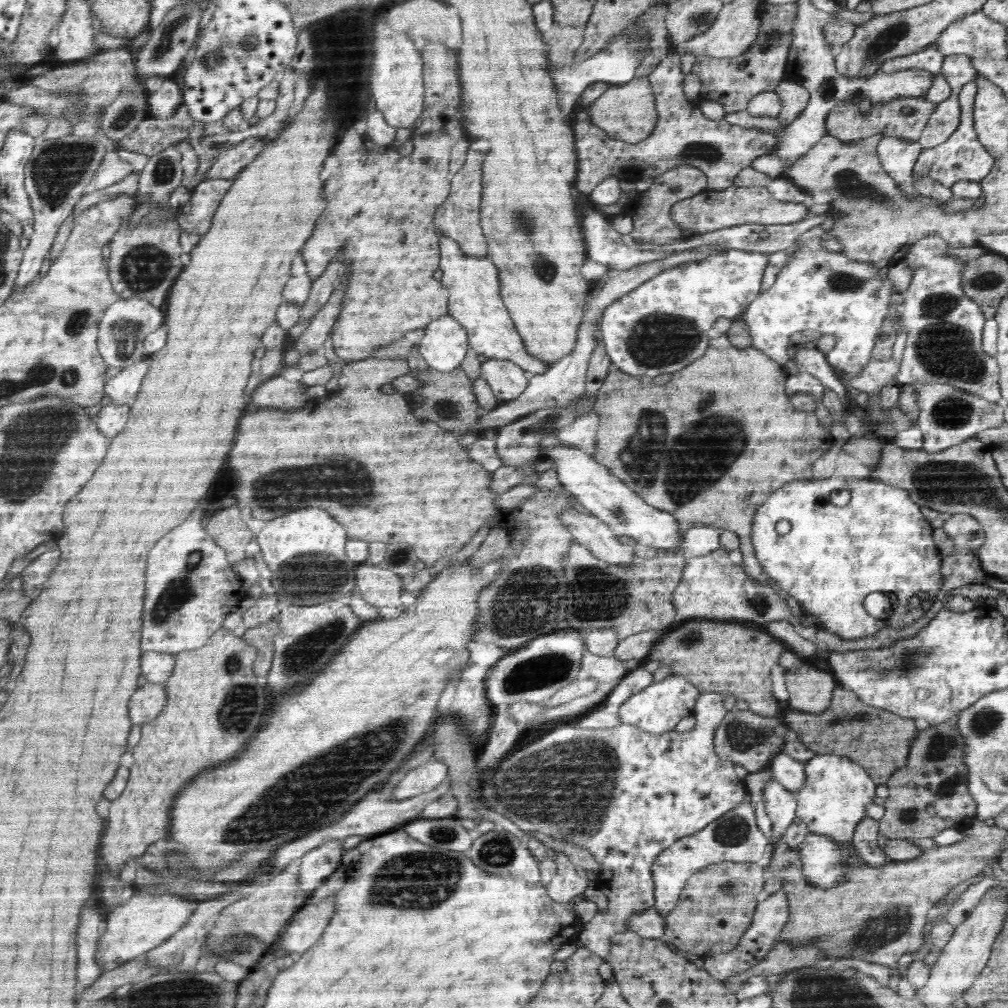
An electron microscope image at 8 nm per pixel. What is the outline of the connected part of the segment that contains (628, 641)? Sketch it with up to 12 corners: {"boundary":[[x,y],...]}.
{"boundary":[[667,631],[632,634],[619,641],[613,655],[620,660],[646,661]]}

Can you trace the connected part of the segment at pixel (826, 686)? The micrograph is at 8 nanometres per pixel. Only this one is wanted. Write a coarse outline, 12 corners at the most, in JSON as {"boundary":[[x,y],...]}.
{"boundary":[[808,663],[785,669],[790,708],[824,712],[838,686]]}

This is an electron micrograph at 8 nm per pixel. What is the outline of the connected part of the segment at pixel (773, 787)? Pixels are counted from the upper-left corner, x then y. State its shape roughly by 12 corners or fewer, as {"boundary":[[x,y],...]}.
{"boundary":[[775,778],[760,797],[773,825],[765,857],[797,818],[797,799]]}

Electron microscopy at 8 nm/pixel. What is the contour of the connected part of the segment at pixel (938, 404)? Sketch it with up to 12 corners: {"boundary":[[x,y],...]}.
{"boundary":[[914,382],[922,449],[940,452],[1005,424],[1004,404]]}

